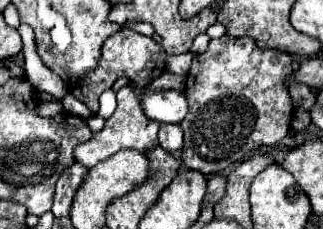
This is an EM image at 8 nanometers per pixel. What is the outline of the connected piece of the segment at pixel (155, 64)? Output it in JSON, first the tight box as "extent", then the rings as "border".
{"extent":[71,27,167,113],"border":[[[129,27],[121,29],[119,33],[111,35],[105,43],[103,43],[103,49],[101,49],[101,59],[99,59],[99,65],[97,69],[89,71],[85,77],[81,77],[77,81],[77,85],[71,89],[71,93],[79,99],[79,101],[85,101],[87,107],[97,113],[99,109],[99,95],[107,89],[113,87],[113,83],[119,79],[119,77],[127,77],[131,79],[137,87],[145,87],[149,85],[153,79],[161,77],[163,71],[165,71],[165,57],[167,53],[163,51],[163,47],[159,43],[155,43],[151,37],[145,37]]]}

